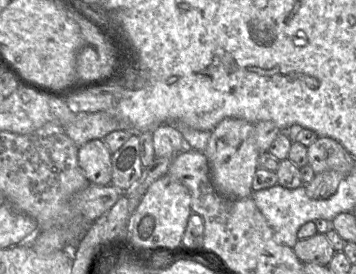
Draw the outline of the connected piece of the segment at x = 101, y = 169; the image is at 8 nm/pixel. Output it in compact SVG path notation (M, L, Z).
M94 139L79 147L78 164L92 184L111 184L111 152L103 140Z

